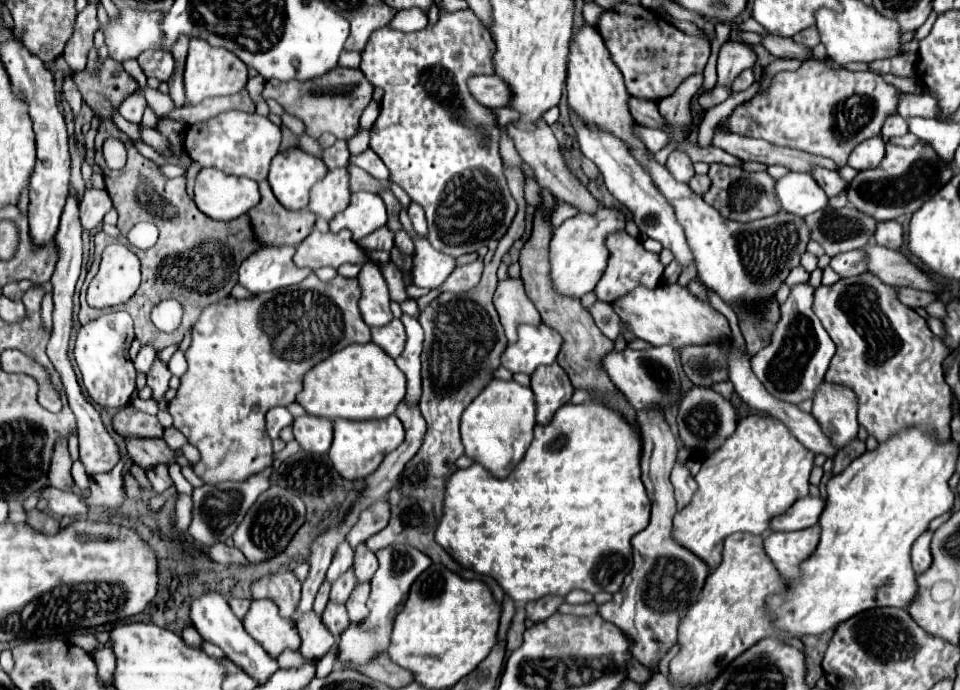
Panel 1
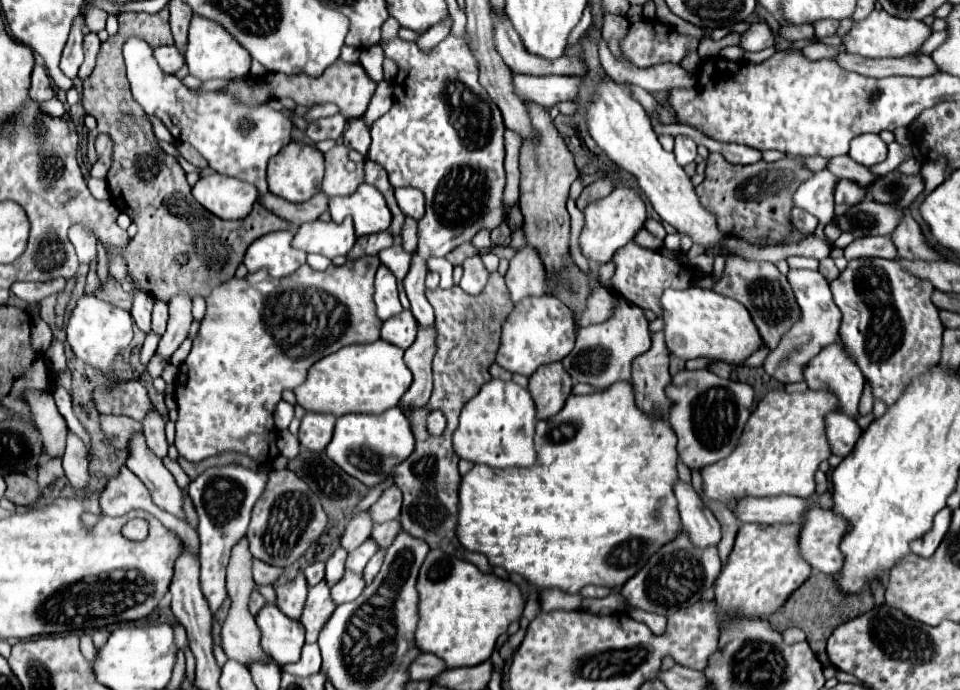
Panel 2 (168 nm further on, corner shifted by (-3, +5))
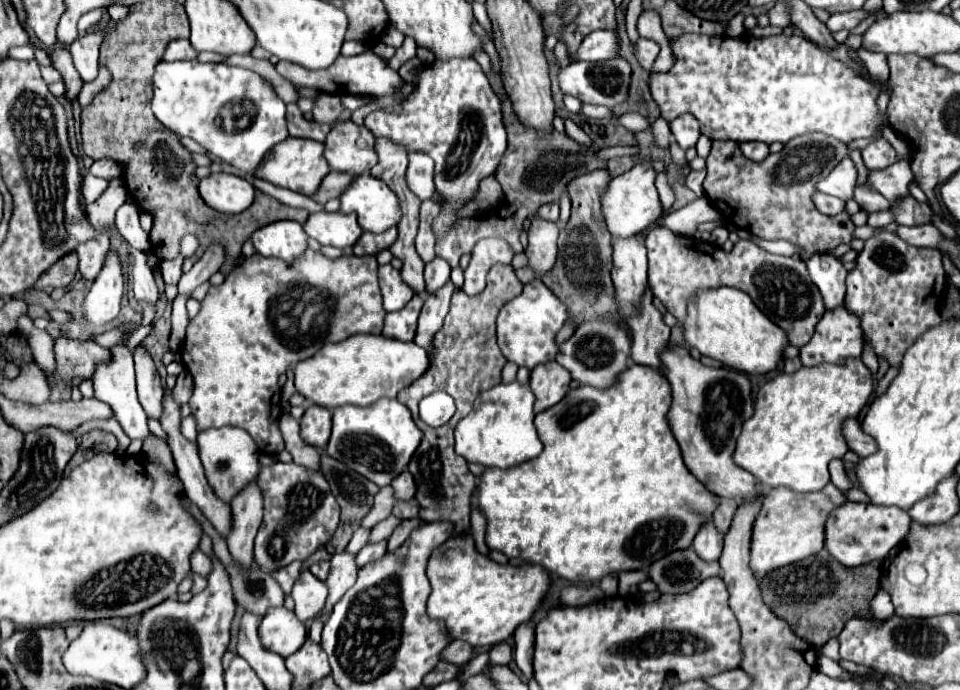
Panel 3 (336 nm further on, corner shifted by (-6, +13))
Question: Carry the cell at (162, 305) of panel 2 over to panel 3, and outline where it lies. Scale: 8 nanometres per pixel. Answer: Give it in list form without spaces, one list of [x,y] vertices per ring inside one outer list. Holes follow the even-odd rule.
[[[169,261],[169,263],[161,263],[161,273],[163,273],[163,281],[165,285],[177,285],[181,273],[181,261]]]

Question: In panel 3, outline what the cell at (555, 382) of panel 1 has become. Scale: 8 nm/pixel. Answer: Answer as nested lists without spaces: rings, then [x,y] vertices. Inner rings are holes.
[[[547,361],[537,365],[531,371],[529,387],[535,393],[535,413],[541,413],[555,403],[559,403],[567,391],[569,391],[571,375],[565,367],[561,367],[557,361]]]

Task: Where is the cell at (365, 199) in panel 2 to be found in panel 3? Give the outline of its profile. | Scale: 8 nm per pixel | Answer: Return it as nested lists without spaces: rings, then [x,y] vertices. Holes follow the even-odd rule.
[[[365,173],[351,181],[351,185],[341,193],[341,211],[357,213],[363,231],[379,233],[397,225],[401,211],[397,207],[397,197],[379,179]]]

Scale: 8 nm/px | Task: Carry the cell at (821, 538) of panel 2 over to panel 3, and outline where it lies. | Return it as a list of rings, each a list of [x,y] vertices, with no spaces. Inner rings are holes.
[[[843,503],[833,509],[825,523],[825,549],[845,567],[857,567],[883,559],[909,531],[911,519],[897,507],[873,507],[871,503]]]

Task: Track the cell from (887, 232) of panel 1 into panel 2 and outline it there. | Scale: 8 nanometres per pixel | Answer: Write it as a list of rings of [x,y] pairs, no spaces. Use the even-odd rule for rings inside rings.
[[[906,215],[896,231],[890,235],[898,247],[902,259],[922,259],[922,261],[944,261],[944,255],[938,253],[932,245],[926,243],[920,225]]]

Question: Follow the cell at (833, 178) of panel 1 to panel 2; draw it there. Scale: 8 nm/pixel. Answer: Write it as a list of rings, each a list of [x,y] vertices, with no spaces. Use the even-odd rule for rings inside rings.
[[[842,179],[842,181],[838,181],[838,185],[836,185],[836,203],[838,203],[838,205],[844,203],[844,205],[852,207],[854,203],[862,201],[864,195],[866,195],[866,189],[860,187],[860,185],[854,183],[854,181]]]

